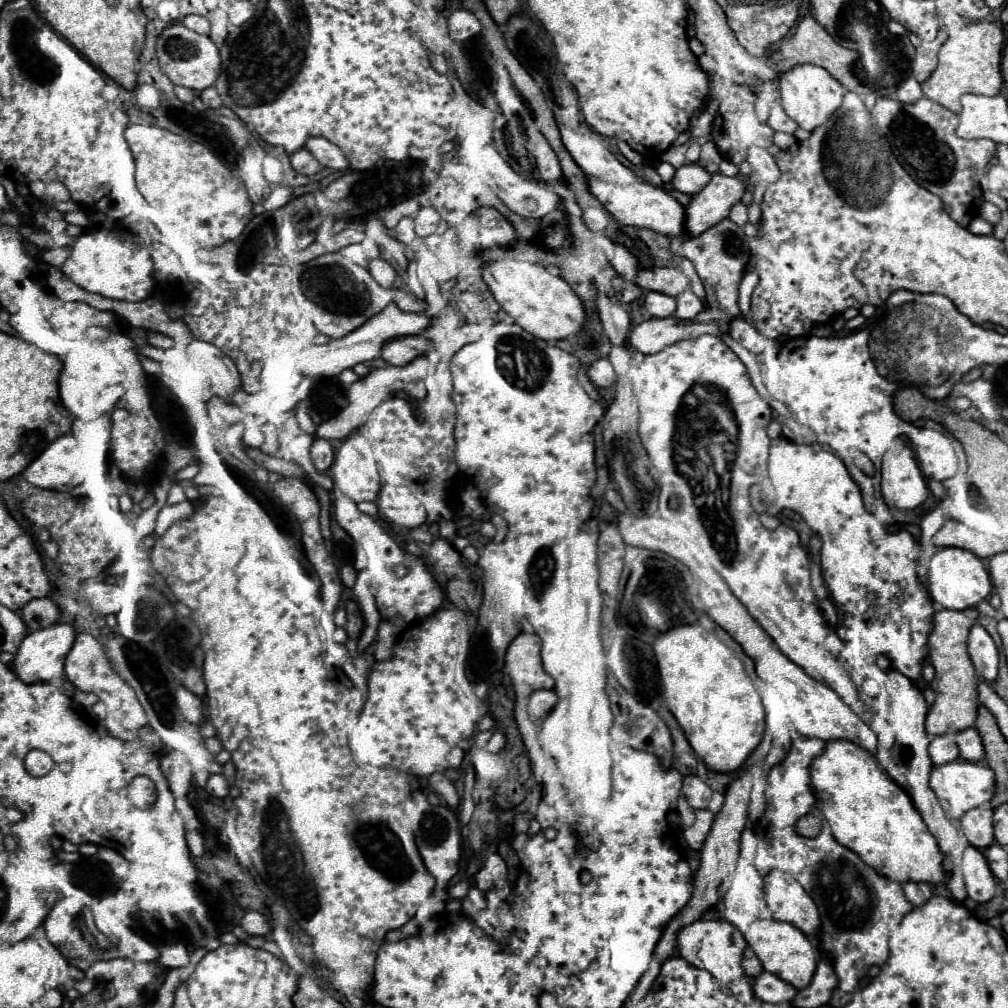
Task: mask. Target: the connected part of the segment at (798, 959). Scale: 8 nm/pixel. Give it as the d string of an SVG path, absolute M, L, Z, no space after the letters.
M755 919L745 933L745 941L761 961L763 971L775 973L779 979L793 985L795 989L803 989L809 985L817 967L817 953L815 947L811 945L811 939L795 925L773 919Z

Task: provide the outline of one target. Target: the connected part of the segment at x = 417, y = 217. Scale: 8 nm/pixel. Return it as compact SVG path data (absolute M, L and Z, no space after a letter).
M419 207L413 215L413 221L415 221L415 235L429 237L433 233L437 221L441 221L441 217L433 207Z

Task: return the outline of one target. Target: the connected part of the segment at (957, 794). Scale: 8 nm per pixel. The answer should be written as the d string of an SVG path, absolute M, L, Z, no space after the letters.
M955 759L951 763L943 763L939 767L933 767L929 787L935 791L945 815L949 819L959 819L965 811L989 803L991 793L993 793L993 773L989 767L981 767L971 761L957 761Z

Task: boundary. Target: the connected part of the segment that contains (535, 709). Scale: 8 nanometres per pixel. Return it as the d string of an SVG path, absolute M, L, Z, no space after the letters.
M551 689L533 691L529 695L529 707L527 707L527 711L529 711L529 715L533 719L541 719L541 717L545 717L553 709L555 701L557 701L557 695Z

